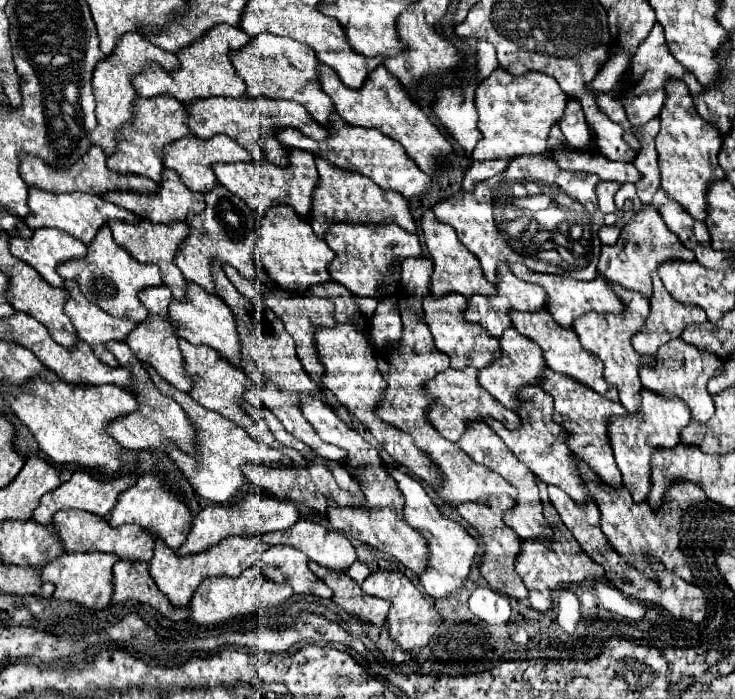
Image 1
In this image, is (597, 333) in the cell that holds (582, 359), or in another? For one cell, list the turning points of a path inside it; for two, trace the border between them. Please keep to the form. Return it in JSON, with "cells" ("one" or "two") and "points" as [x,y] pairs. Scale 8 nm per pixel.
{"cells":"two","points":[[573,329],[576,331],[581,345],[590,352],[596,353],[596,356],[600,358],[601,363],[603,363],[603,375],[606,382],[617,389]]}

